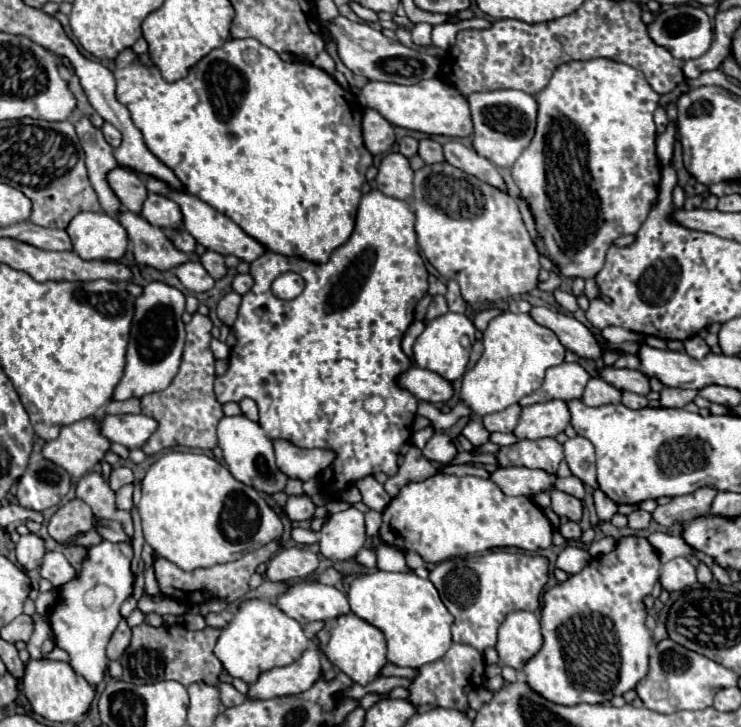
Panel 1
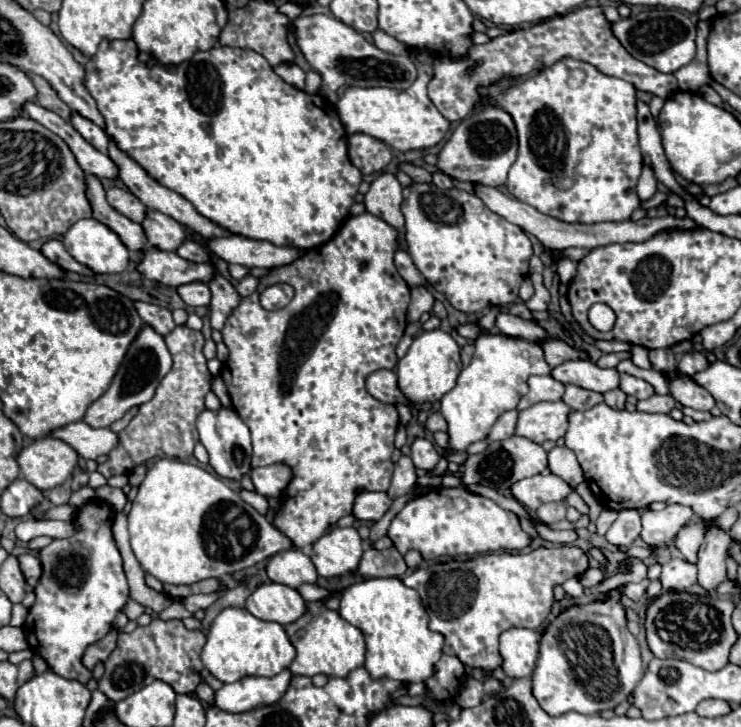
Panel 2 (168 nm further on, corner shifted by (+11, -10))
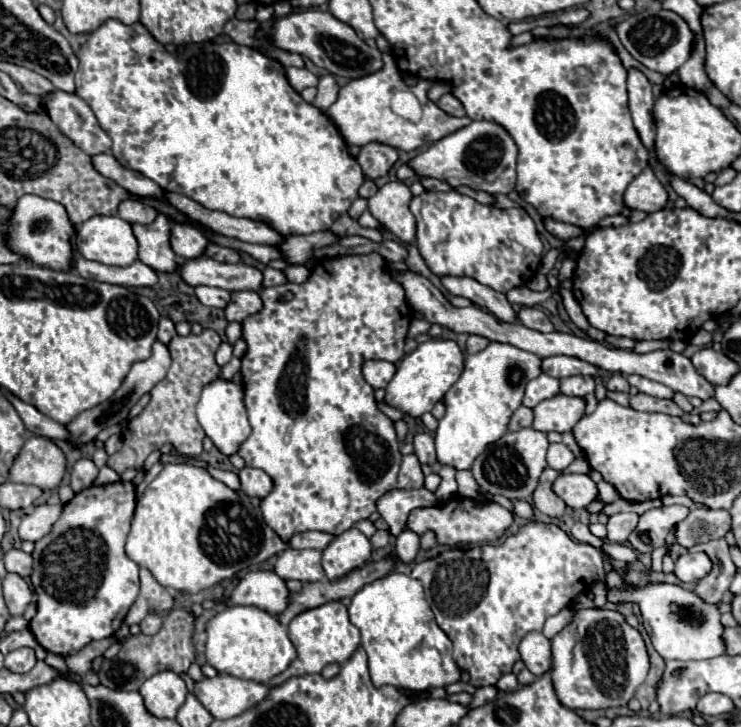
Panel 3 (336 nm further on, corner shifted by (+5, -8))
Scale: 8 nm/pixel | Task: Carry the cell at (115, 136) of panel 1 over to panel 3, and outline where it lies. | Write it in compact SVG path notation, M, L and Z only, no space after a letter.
M55 90L45 100L45 110L59 130L89 156L111 150L111 138L101 130L93 110L77 94Z

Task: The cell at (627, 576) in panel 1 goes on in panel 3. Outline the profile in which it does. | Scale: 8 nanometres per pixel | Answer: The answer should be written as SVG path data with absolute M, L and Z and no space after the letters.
M583 608L575 612L573 620L551 640L553 666L551 680L559 702L571 710L605 710L615 706L627 706L635 690L643 684L649 672L649 656L641 634L631 628L623 614L607 608Z

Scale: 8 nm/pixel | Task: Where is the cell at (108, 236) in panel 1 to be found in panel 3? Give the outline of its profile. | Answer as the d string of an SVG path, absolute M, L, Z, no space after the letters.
M95 216L77 226L77 252L109 266L131 266L137 260L137 240L131 224L119 216Z

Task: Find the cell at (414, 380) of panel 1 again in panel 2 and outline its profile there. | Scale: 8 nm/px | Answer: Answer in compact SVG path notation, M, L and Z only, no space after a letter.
M377 370L377 372L371 372L365 380L365 386L367 386L367 392L371 396L375 396L377 400L381 402L387 402L387 404L393 404L393 402L401 402L401 404L409 404L405 400L405 396L401 394L399 386L397 386L397 376L393 370Z

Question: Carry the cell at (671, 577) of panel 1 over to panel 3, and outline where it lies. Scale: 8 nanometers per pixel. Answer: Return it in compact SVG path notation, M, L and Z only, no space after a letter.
M687 552L687 554L679 556L679 560L675 562L673 574L681 582L699 582L703 576L709 574L709 570L711 570L711 560L707 558L707 554Z

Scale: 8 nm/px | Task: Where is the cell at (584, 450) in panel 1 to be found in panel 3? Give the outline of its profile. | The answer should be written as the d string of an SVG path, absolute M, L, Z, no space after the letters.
M551 444L547 452L547 462L553 470L565 470L575 460L575 454L565 444Z

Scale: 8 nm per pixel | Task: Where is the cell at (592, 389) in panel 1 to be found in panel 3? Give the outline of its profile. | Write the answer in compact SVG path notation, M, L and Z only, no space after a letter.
M571 376L571 378L563 378L561 380L561 392L565 396L577 396L583 398L587 402L587 412L593 412L597 406L597 398L595 398L595 380L587 378L587 376Z

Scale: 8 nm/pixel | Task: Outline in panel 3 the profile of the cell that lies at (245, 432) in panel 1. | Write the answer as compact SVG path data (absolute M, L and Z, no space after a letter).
M217 378L215 382L207 384L203 388L201 400L197 404L197 418L199 418L199 424L205 430L205 434L215 444L215 448L223 456L227 456L227 458L233 456L233 454L237 454L239 448L241 448L241 444L251 434L251 426L249 426L249 420L247 420L245 404L243 404L243 390L235 382L225 382L225 380Z

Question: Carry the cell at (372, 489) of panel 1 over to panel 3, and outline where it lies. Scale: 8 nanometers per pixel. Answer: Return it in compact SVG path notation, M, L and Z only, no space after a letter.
M427 488L419 490L389 490L377 500L377 512L381 518L389 524L389 530L393 536L399 536L405 528L407 514L421 506L433 506L437 504L435 494L431 494Z

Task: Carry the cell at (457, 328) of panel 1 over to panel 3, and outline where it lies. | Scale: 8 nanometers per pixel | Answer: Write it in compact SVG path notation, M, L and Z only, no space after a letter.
M429 338L421 342L409 356L405 356L397 364L397 372L393 380L387 384L385 392L385 402L389 406L395 406L403 410L409 416L423 416L425 412L431 412L431 408L443 400L445 392L459 380L463 372L463 352L457 346L455 340L439 340L439 338Z

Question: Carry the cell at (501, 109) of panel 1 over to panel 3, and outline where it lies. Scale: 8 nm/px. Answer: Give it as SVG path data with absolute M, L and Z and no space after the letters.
M477 120L431 144L431 148L415 156L409 166L419 176L439 178L452 188L466 185L489 194L509 194L515 188L515 160L517 144L511 134L497 122Z

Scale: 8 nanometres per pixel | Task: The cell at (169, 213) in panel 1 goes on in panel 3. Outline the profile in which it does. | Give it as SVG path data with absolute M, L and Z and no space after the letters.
M187 224L171 226L171 248L179 258L197 258L203 254L203 246L207 246L207 238L195 228Z

